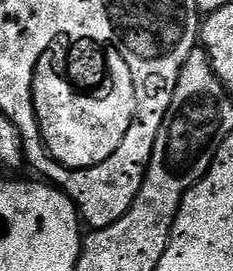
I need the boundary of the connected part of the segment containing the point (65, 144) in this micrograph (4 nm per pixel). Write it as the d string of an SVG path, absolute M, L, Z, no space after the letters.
M58 46L46 50L37 61L33 74L34 111L45 146L65 167L87 170L103 163L127 135L136 110L132 72L121 54L110 54L110 70L114 70L114 90L110 90L106 102L94 102L94 98L78 98L78 94L70 94L70 86L62 82L62 50L58 50Z

